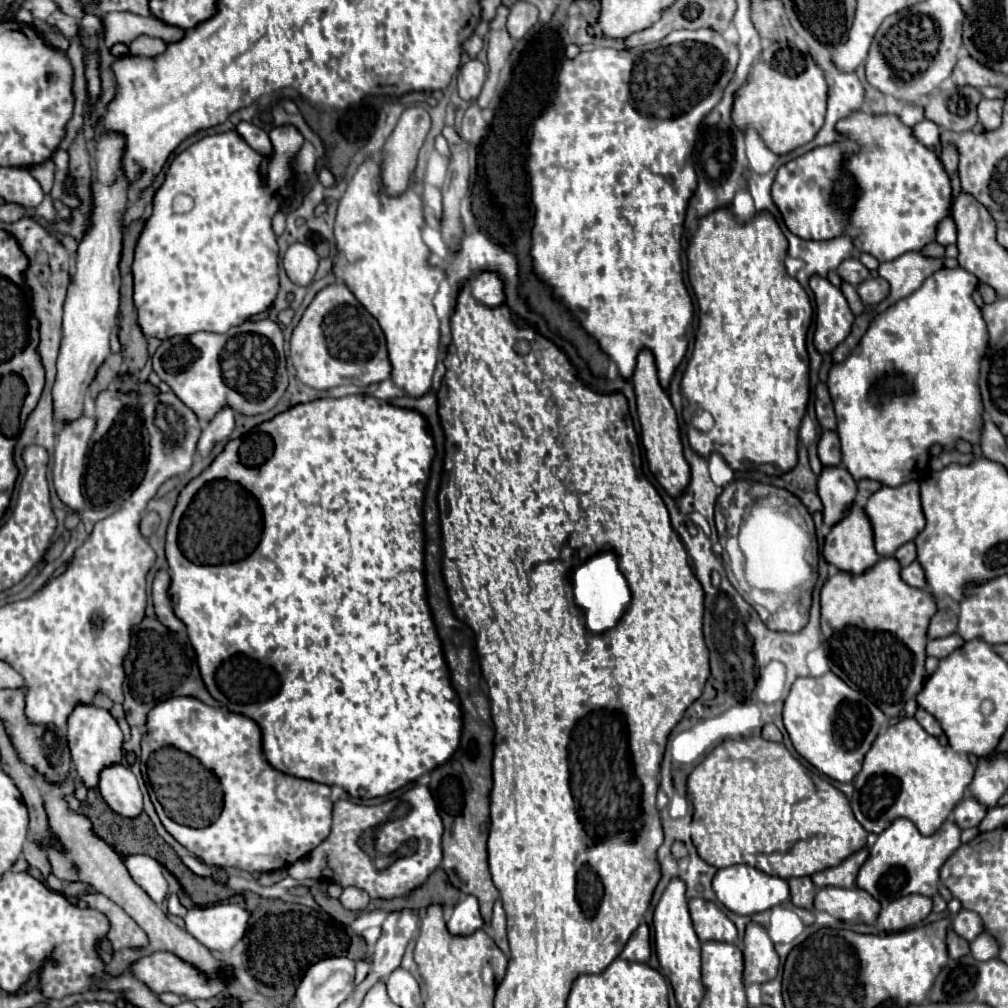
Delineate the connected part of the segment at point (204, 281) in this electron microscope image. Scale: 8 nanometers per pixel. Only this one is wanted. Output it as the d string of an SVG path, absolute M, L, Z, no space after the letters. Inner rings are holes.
M293 125L273 127L269 137L273 153L269 155L267 187L261 185L257 173L263 155L251 149L235 131L203 137L173 159L165 183L155 193L153 215L147 219L145 231L135 247L133 299L139 325L147 337L169 339L175 335L193 335L197 331L225 333L247 317L265 311L275 301L279 291L279 249L271 233L271 219L281 209L279 191L295 179L293 161L305 139Z

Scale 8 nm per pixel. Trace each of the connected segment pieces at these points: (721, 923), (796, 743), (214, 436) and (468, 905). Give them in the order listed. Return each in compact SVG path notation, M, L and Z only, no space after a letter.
M689 899L689 913L699 941L733 943L737 939L735 925L727 919L723 911L719 911L713 901Z
M831 671L817 679L797 679L783 707L785 729L797 753L839 783L851 783L861 771L863 757L871 749L885 719L885 713L877 705L873 705L863 693L853 691Z
M225 405L225 407L203 427L201 439L199 439L199 443L197 443L197 451L199 451L201 455L207 455L217 441L221 441L221 439L225 439L225 437L231 435L233 427L235 427L235 411L233 411L229 405Z
M465 895L447 919L447 927L455 935L469 935L483 927L483 917L479 913L479 901L473 895Z

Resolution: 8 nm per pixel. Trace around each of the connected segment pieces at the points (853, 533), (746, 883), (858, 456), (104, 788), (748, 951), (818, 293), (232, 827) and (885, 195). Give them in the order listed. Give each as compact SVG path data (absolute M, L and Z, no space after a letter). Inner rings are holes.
M853 503L847 515L835 523L825 537L823 555L841 571L861 573L879 561L873 547L873 527L865 509Z
M733 865L733 867L719 869L715 879L713 879L713 891L715 891L717 899L729 911L733 911L737 915L755 915L755 913L767 911L771 907L785 903L791 895L789 883L785 879L767 875L761 869L755 869L755 867L749 867L749 865Z
M941 267L913 295L877 315L849 357L831 367L827 385L839 423L841 461L855 481L867 477L889 487L909 479L919 481L927 473L929 447L933 443L943 445L943 449L953 449L957 439L977 443L977 423L981 423L983 415L977 391L977 363L985 355L989 339L981 309L971 299L977 285L979 281L973 273L961 267Z
M103 767L99 773L99 789L109 807L113 807L113 811L117 811L119 815L133 819L143 811L143 797L137 779L127 767Z
M757 923L747 925L743 939L743 959L745 959L743 971L745 985L753 983L763 985L775 979L779 971L779 955L773 947L773 941L769 939L767 931Z
M813 275L809 287L815 295L817 317L815 317L815 347L819 353L833 351L851 331L855 315L839 287L831 285L829 279Z
M173 697L167 699L165 703L159 703L149 711L147 719L147 733L141 741L142 767L141 772L146 782L150 799L155 807L163 826L191 855L195 855L201 863L209 867L235 867L247 873L269 873L269 871L279 871L283 867L293 865L307 853L311 853L319 843L323 843L329 833L331 833L331 787L323 783L315 783L309 779L297 779L291 775L283 775L281 771L273 769L261 751L261 729L255 721L251 721L245 715L231 713L225 707L209 707L203 705L197 699L189 697ZM163 745L173 745L193 757L197 757L207 769L211 769L219 781L223 791L223 810L219 819L205 827L205 829L191 829L185 825L179 825L169 819L159 801L155 791L149 783L147 777L146 761L148 757Z
M859 109L839 119L837 131L851 143L851 151L843 163L843 171L849 173L857 185L853 207L849 213L849 225L859 229L859 233L853 237L853 245L863 253L871 253L879 261L893 261L903 253L921 251L935 239L941 219L951 215L951 181L937 153L919 143L913 137L913 129L905 125L895 113L875 115Z

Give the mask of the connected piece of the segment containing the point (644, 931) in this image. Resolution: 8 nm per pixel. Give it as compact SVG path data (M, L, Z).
M641 923L631 939L627 941L623 953L621 953L621 959L627 959L627 961L639 961L639 963L647 963L649 961L649 955L651 955L651 941L649 941L649 927L647 923Z

